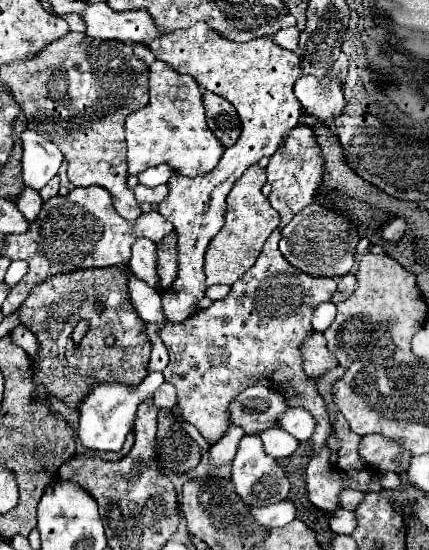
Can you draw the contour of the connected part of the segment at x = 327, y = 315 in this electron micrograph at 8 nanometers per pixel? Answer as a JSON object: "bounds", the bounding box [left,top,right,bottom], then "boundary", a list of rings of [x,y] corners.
{"bounds":[312,303,336,333],"boundary":[[[322,303],[316,307],[314,317],[312,317],[312,327],[314,331],[322,333],[322,329],[326,329],[336,317],[336,305],[334,303]]]}

